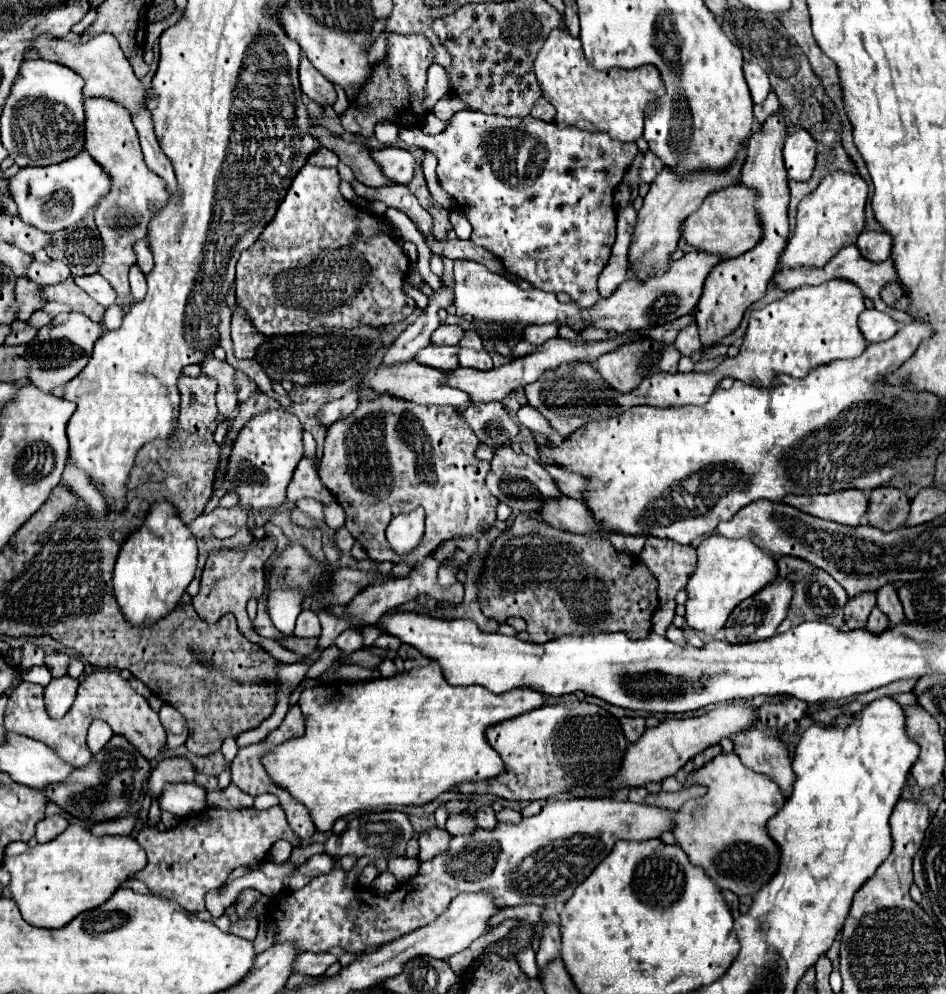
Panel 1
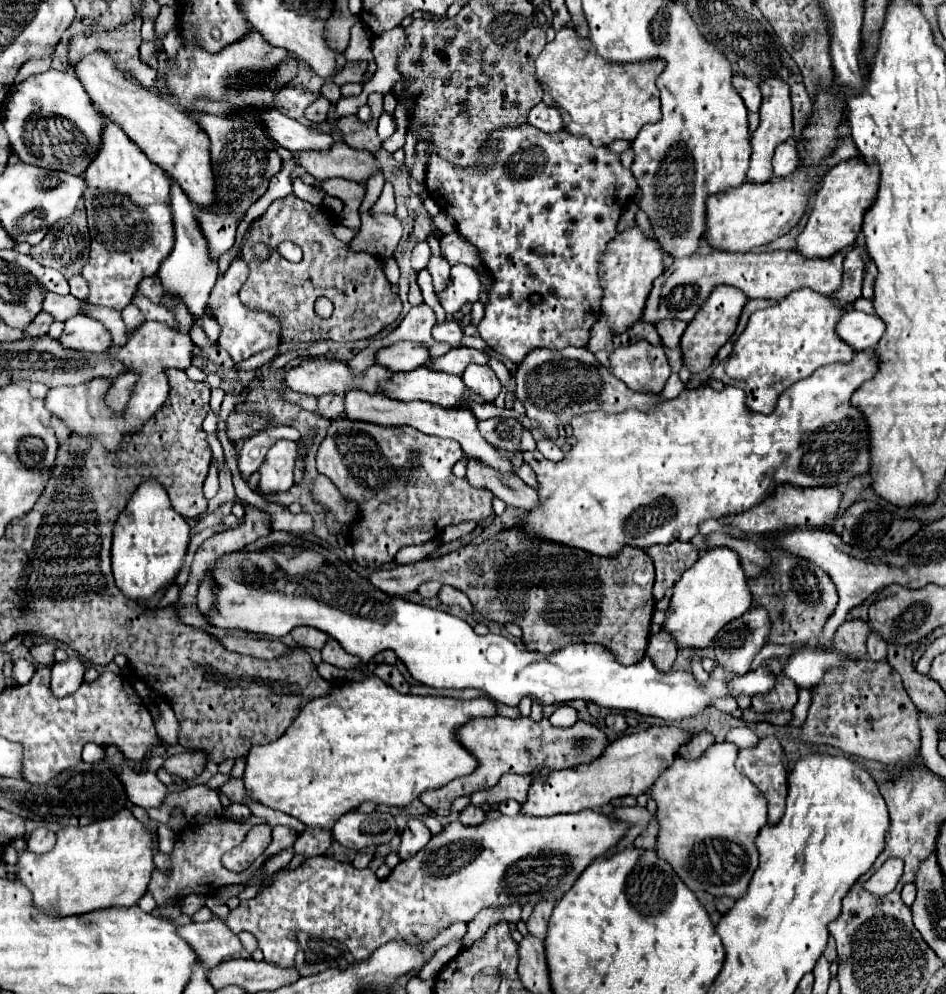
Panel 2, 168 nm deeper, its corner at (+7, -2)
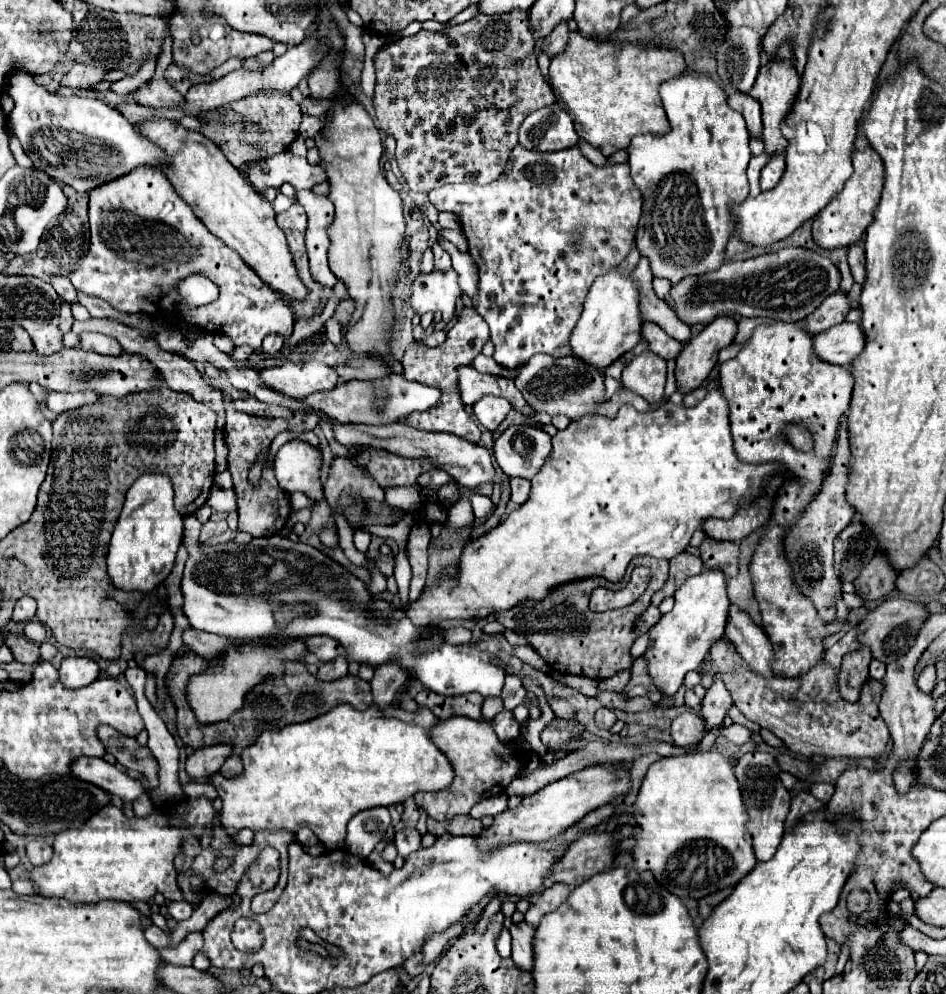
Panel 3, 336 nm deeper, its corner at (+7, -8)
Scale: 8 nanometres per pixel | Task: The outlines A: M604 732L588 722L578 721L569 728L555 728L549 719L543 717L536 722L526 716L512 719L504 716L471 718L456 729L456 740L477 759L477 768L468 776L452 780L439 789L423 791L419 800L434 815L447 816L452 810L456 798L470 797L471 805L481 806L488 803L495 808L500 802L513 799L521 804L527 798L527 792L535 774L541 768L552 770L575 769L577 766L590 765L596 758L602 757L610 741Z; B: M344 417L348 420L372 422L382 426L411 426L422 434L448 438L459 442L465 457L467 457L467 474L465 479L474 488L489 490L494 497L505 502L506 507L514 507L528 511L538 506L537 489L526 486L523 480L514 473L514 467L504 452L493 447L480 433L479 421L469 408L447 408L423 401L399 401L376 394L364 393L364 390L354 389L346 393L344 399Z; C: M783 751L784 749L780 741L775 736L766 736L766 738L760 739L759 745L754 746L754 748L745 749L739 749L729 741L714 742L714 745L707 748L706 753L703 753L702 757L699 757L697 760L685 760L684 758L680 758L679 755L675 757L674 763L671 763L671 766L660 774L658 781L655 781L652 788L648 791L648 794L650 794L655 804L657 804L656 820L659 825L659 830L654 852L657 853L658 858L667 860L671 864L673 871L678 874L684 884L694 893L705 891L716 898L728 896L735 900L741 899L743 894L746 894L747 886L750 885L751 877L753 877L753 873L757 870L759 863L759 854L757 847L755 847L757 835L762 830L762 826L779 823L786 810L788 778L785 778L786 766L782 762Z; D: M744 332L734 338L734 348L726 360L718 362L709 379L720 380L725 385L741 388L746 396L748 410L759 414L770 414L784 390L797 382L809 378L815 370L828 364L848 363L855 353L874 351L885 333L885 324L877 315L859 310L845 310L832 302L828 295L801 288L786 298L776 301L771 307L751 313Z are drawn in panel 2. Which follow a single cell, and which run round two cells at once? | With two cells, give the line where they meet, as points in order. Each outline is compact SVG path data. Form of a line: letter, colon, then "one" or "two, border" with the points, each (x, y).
A: two, border (538, 769), (525, 774), (505, 773), (497, 783), (488, 789), (475, 791), (470, 797)
B: two, border (467, 457), (475, 457), (500, 472), (513, 473)
C: two, border (739, 749), (735, 759), (735, 766), (762, 793), (766, 800), (767, 824)
D: two, border (846, 311), (838, 319), (835, 330), (856, 352)

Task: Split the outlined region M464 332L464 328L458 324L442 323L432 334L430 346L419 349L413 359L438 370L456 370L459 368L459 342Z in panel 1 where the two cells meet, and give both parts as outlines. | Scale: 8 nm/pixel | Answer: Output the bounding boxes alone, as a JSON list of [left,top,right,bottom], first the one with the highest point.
[[431,324,464,346],[413,343,459,371]]

